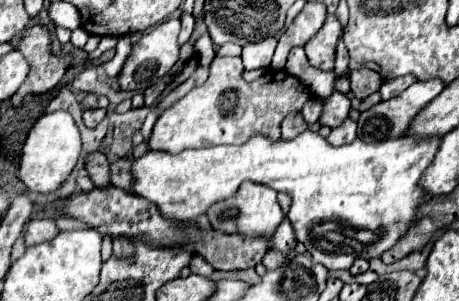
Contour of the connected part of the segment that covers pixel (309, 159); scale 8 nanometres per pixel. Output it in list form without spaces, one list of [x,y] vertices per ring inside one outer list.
[[[303,131],[295,139],[267,139],[267,135],[251,135],[243,145],[213,145],[203,149],[185,149],[177,155],[147,151],[141,159],[133,163],[135,193],[155,203],[165,219],[189,223],[219,199],[235,195],[241,183],[253,181],[267,185],[279,193],[291,195],[291,209],[287,219],[291,221],[297,241],[305,245],[315,263],[323,263],[327,269],[349,269],[353,259],[373,259],[381,257],[391,249],[415,223],[419,207],[427,201],[427,191],[421,185],[423,171],[433,163],[435,153],[439,151],[441,135],[433,137],[415,137],[405,135],[401,139],[383,141],[383,143],[363,143],[355,139],[343,147],[331,147],[325,137],[315,131]]]

